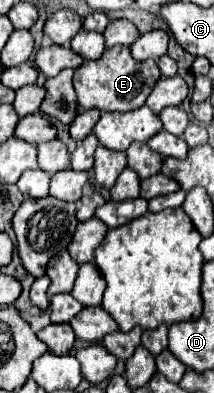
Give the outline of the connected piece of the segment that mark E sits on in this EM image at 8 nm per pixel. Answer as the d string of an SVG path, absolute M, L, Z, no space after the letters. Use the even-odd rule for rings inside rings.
M128 46L106 48L102 58L96 62L84 62L74 72L74 88L78 94L78 106L82 110L98 108L102 112L128 112L146 104L152 88L160 80L160 70L156 60L134 60Z

